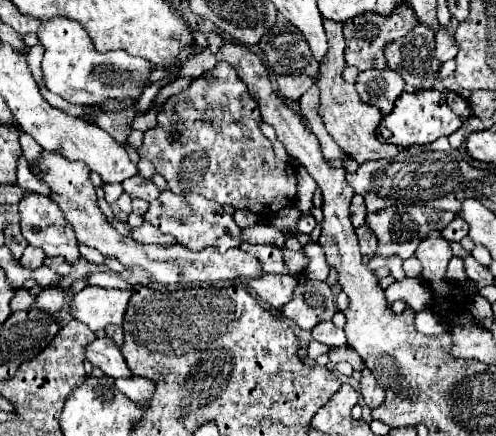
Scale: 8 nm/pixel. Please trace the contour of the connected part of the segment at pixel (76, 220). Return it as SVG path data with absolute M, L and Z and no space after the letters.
M47 150L41 152L41 156L35 162L35 178L39 182L45 182L51 190L53 202L63 210L65 220L73 226L75 236L79 242L83 242L89 248L99 250L103 256L117 258L127 268L143 268L153 276L155 282L169 286L169 288L197 288L197 286L213 286L217 282L225 280L243 280L243 278L259 278L261 276L261 264L253 254L245 254L239 248L219 252L217 248L205 248L201 252L191 252L185 246L173 244L173 246L151 246L151 244L139 244L123 234L119 234L101 208L97 206L95 186L91 182L91 170L85 166L85 162L73 162L61 154L47 154Z

